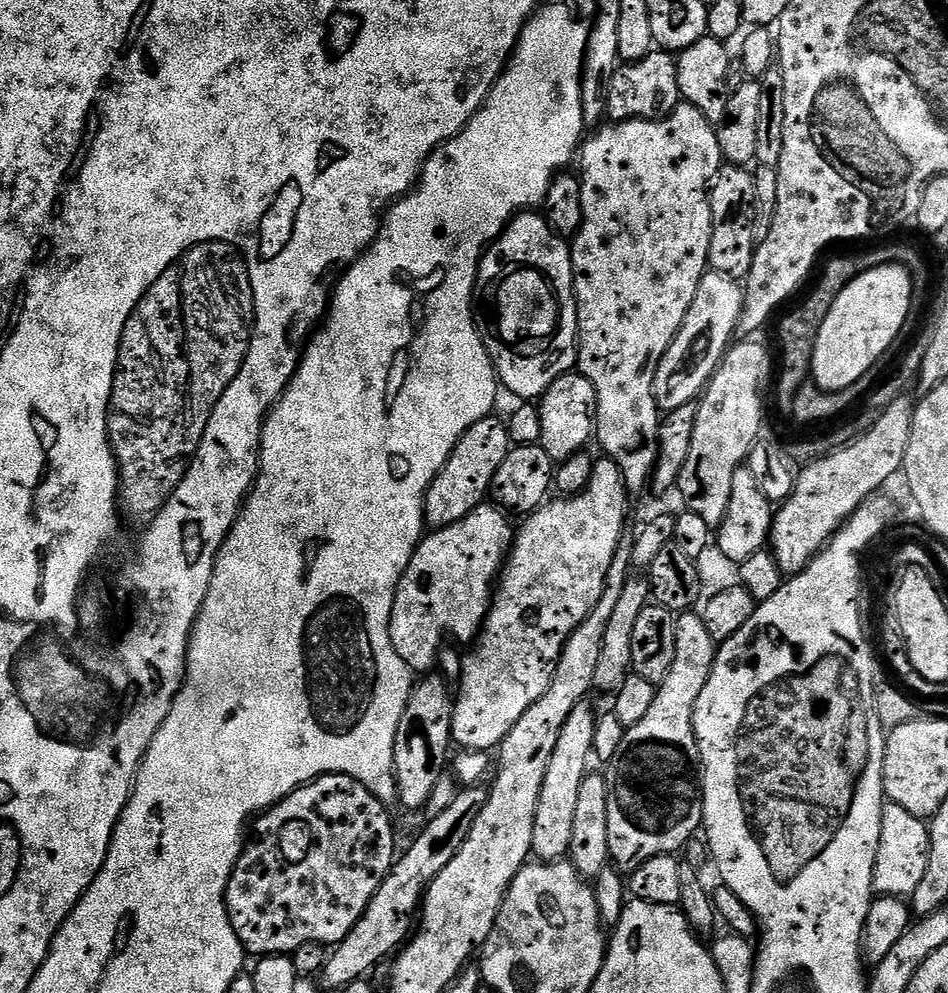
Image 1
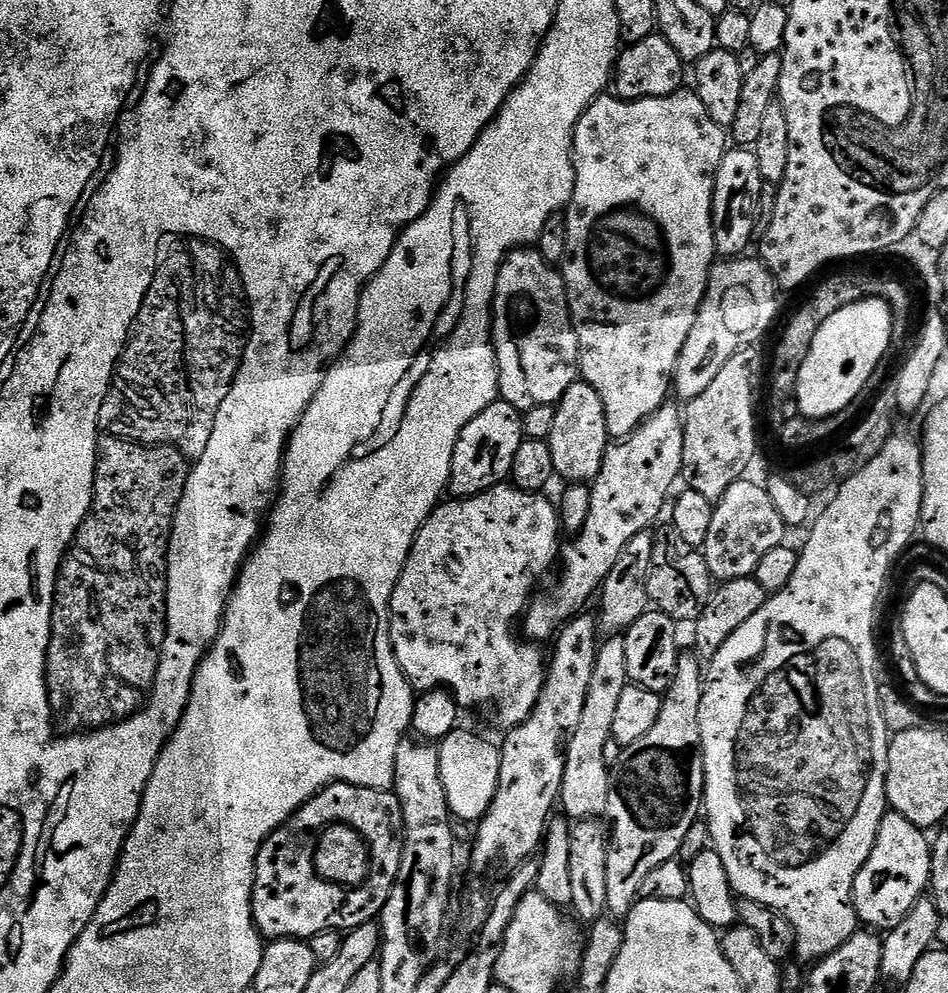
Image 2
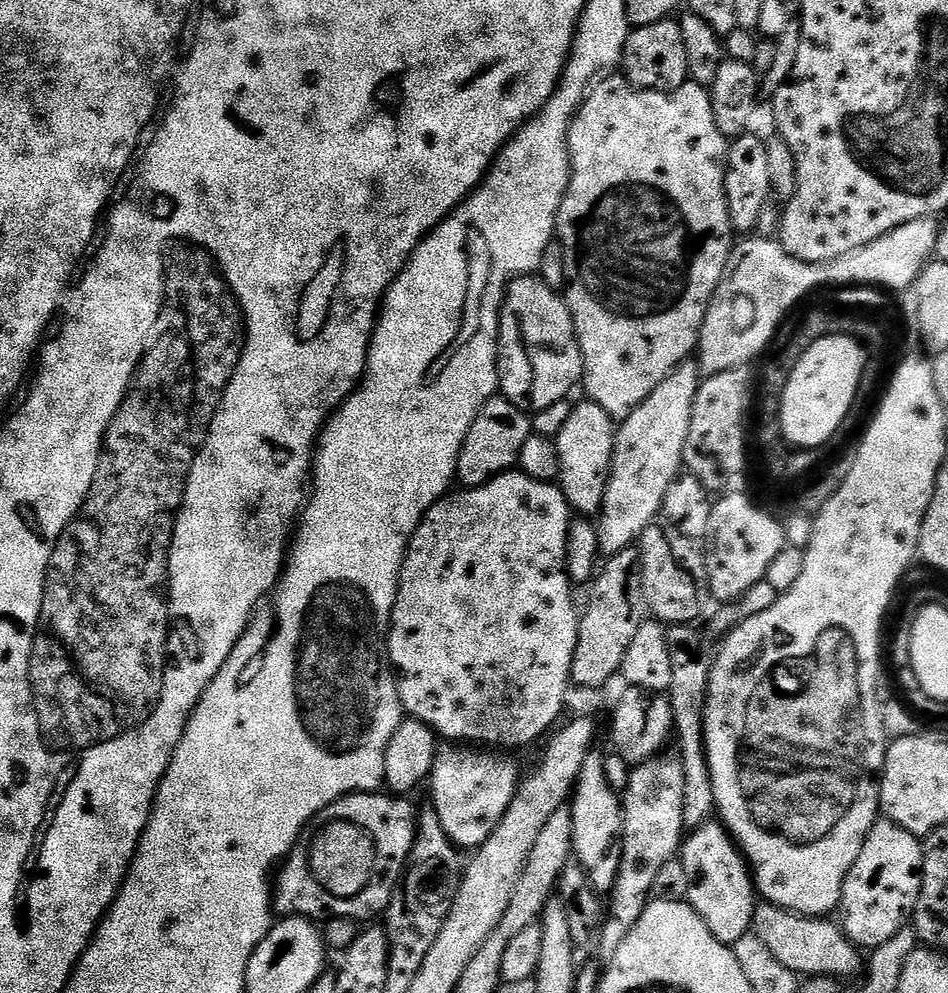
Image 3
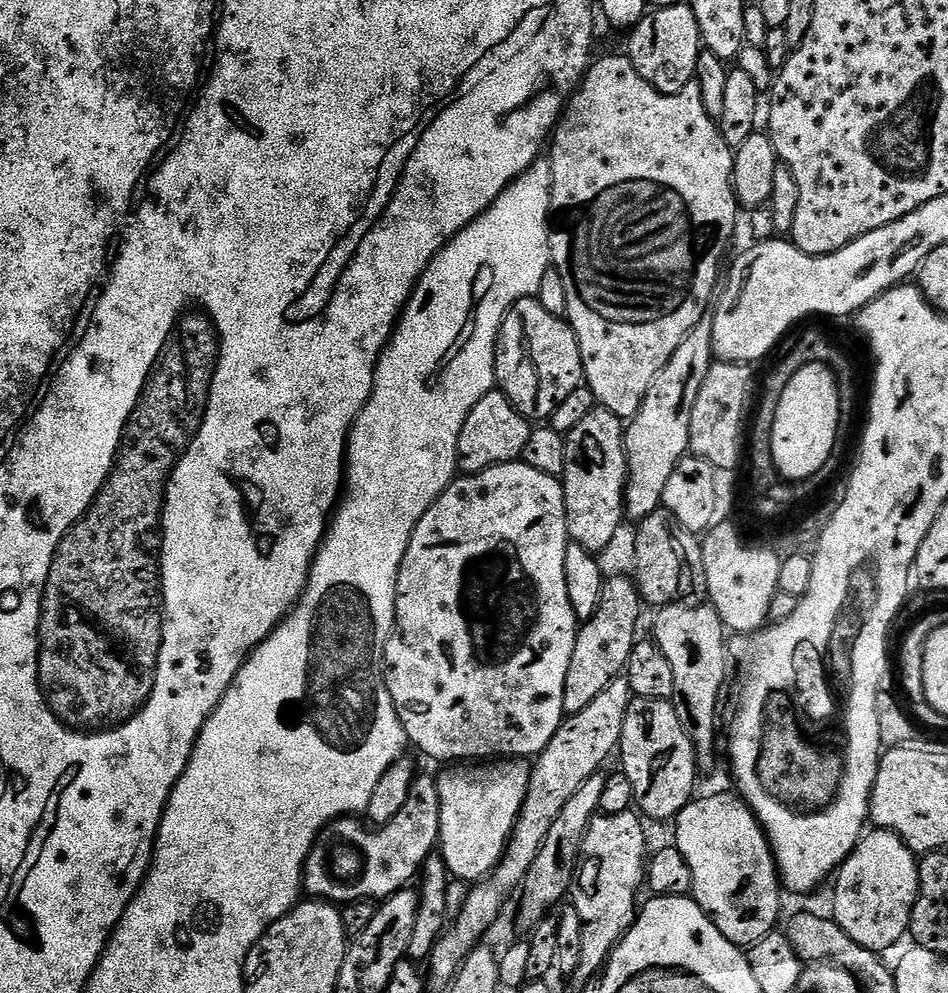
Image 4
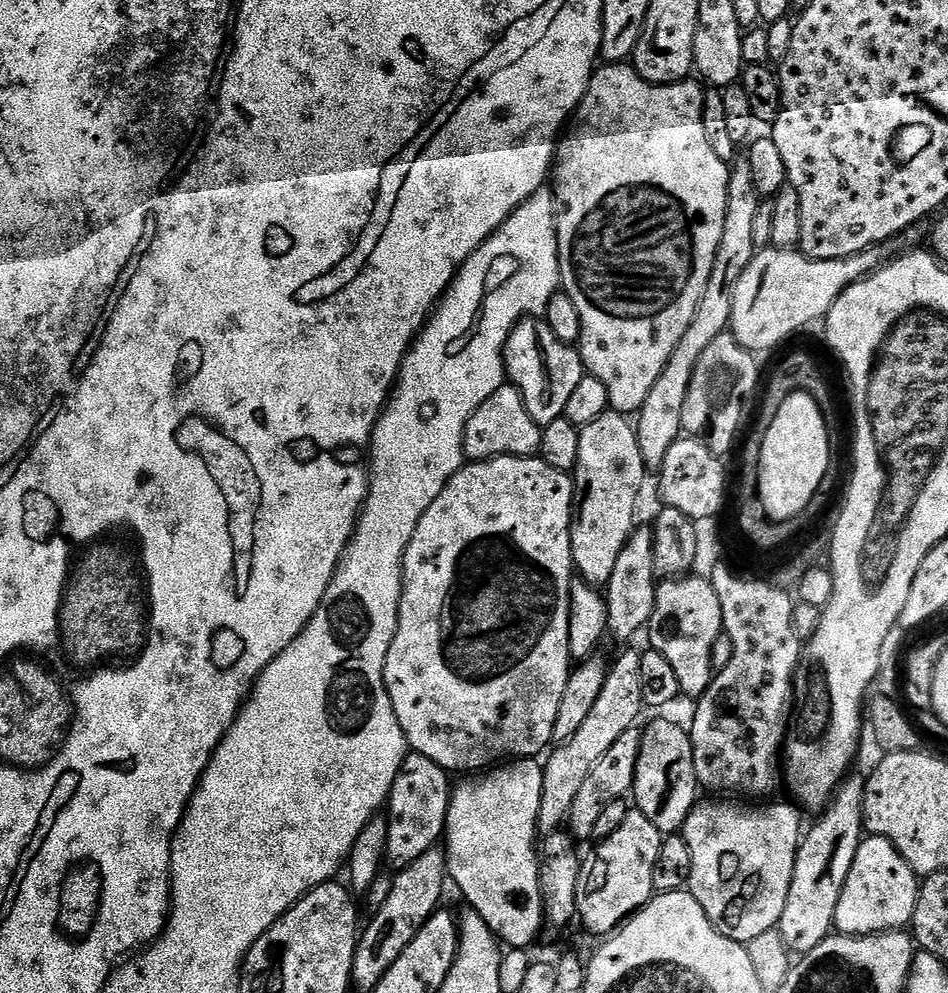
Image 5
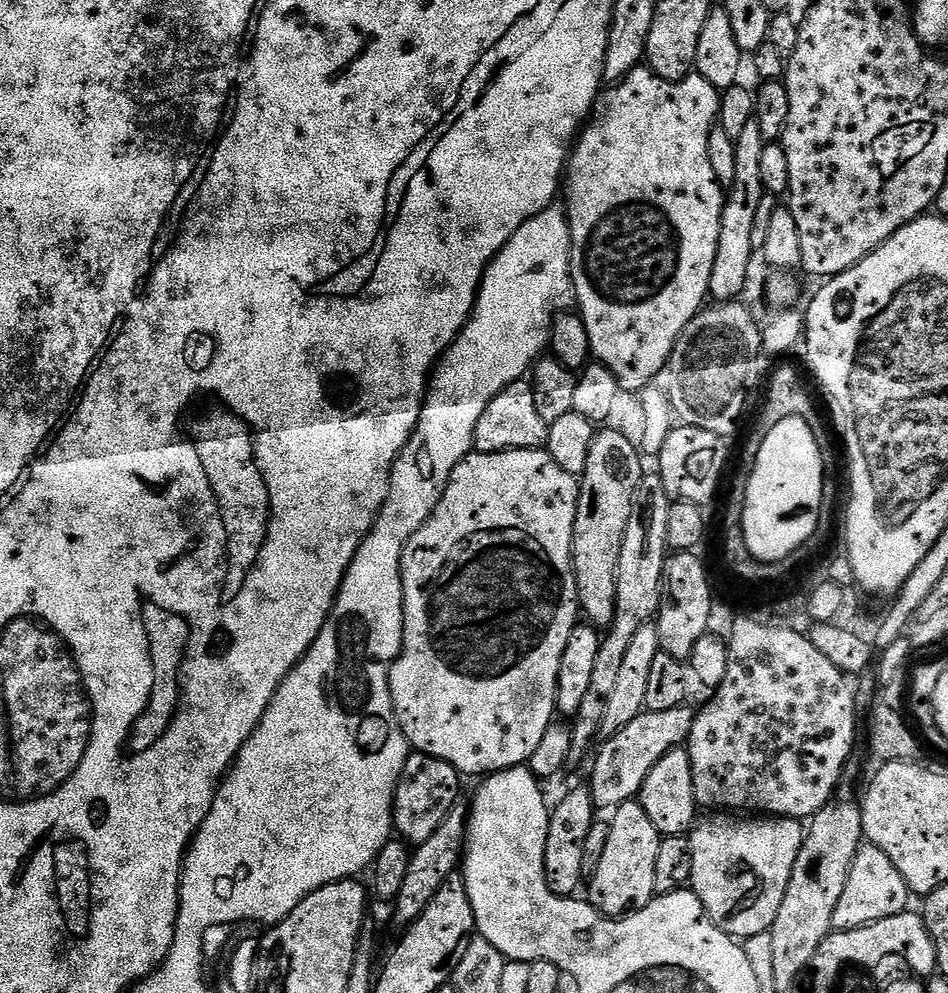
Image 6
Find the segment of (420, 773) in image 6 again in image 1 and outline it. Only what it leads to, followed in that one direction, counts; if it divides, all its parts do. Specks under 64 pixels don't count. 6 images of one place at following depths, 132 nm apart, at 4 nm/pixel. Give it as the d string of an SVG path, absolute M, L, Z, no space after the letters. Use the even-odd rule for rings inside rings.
M333 774L300 785L285 800L259 813L224 895L228 917L245 953L253 952L253 957L263 958L294 953L306 942L341 944L398 859L396 832L388 812L391 811L366 786L349 776Z

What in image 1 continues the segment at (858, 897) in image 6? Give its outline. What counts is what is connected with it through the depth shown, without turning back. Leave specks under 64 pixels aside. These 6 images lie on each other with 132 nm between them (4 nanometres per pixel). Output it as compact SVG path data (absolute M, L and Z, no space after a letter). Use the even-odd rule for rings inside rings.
M891 802L882 810L882 834L878 842L878 854L874 862L872 887L879 895L911 898L918 890L918 882L926 875L926 862L930 854L929 825L910 810Z

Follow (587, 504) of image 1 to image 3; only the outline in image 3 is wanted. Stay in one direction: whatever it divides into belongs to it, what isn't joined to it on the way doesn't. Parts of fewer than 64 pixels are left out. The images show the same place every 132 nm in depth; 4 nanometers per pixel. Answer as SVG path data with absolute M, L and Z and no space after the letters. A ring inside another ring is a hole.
M689 358L679 364L654 389L654 394L616 428L612 473L598 513L596 533L605 557L633 547L640 535L661 515L666 490L684 468L684 447L690 434L694 398L702 383L699 363Z

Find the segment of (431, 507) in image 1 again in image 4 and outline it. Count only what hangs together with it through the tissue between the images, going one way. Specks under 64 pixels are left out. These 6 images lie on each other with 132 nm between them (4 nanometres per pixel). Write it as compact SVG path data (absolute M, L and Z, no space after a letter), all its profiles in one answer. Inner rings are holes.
M503 391L488 392L470 410L470 418L466 418L466 426L462 426L462 434L458 434L458 454L456 466L461 473L471 474L493 468L499 464L515 464L526 450L526 442L530 439L533 425L516 407L510 403Z

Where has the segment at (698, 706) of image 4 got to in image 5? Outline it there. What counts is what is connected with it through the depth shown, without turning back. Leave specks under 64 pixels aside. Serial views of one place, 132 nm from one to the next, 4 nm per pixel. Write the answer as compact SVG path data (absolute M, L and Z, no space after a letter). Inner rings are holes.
M693 574L680 576L676 580L660 580L656 585L656 597L654 598L654 614L650 618L646 629L646 637L650 643L651 651L662 654L666 662L670 662L674 669L674 675L678 677L678 686L685 697L700 697L710 686L714 669L712 667L712 647L714 642L724 631L724 619L722 618L722 606L718 603L718 594L714 594L714 586L711 580L703 580Z

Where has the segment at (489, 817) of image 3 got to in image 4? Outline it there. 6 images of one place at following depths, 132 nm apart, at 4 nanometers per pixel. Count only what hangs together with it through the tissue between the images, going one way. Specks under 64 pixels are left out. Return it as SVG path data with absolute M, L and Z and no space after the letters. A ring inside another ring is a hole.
M500 758L495 762L480 762L475 766L448 766L444 773L436 776L436 789L438 790L438 798L442 806L442 818L440 819L440 843L439 851L444 857L444 864L448 867L449 873L455 879L465 880L467 882L479 882L484 877L492 873L492 869L496 867L502 857L504 857L504 848L508 845L508 840L512 836L512 831L516 825L518 814L522 810L522 802L526 798L526 790L530 786L530 774L532 773L532 764L524 758Z

